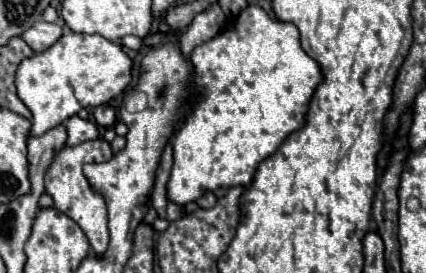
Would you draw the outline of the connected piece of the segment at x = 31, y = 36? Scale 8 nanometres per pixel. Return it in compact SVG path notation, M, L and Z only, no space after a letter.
M35 22L29 30L25 30L21 34L21 38L33 48L33 52L41 52L47 50L49 46L53 46L59 38L61 38L63 30L59 24L49 24L49 22Z

